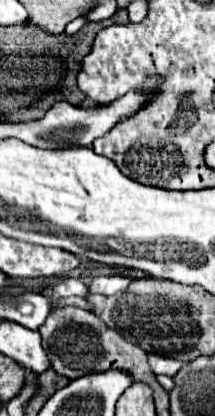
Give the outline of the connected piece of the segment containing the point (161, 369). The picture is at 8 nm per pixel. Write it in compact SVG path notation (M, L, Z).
M149 356L149 366L155 374L175 376L175 374L171 374L171 358L153 358L153 356Z

